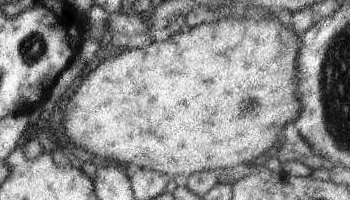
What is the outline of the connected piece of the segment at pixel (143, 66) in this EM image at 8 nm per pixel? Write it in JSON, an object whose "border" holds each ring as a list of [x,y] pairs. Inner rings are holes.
{"border":[[[222,16],[216,21],[199,24],[192,28],[184,28],[169,36],[164,41],[152,41],[147,46],[128,47],[120,54],[102,60],[94,70],[90,70],[80,84],[74,88],[72,96],[66,100],[66,108],[62,112],[62,133],[66,142],[82,148],[84,152],[96,156],[106,162],[116,162],[122,166],[136,164],[138,169],[152,170],[165,176],[167,180],[178,174],[191,175],[195,172],[210,171],[218,168],[228,168],[236,164],[257,164],[262,154],[272,146],[279,144],[278,134],[284,129],[284,124],[296,120],[300,112],[300,104],[296,102],[296,50],[298,50],[298,36],[292,28],[286,28],[277,19],[240,17],[238,19]]]}

